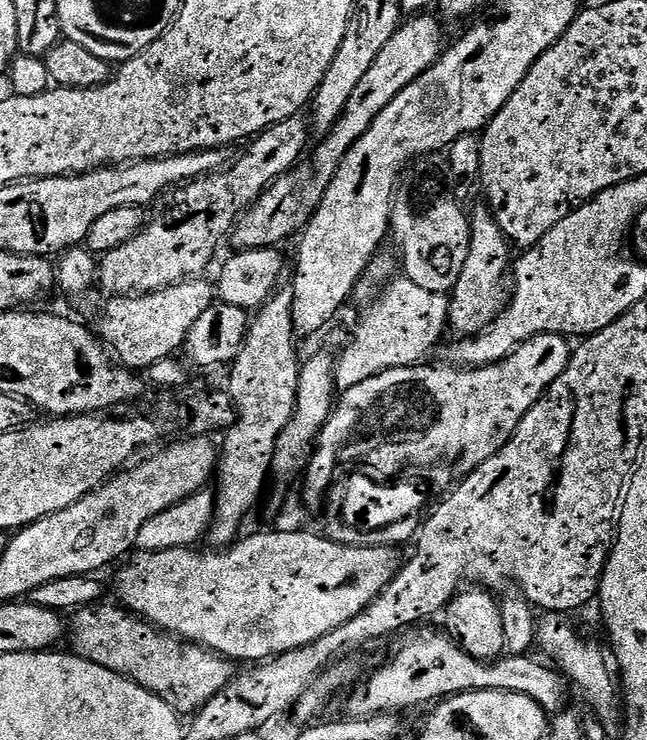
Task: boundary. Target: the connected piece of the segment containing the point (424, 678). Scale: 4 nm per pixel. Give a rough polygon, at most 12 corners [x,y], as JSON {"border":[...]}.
{"border":[[409,631],[368,681],[353,717],[502,690],[565,707],[566,680],[532,654],[491,662],[451,636]]}

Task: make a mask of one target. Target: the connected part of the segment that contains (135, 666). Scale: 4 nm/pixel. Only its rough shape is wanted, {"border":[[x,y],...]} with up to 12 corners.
{"border":[[119,603],[70,616],[71,655],[195,714],[233,661]]}

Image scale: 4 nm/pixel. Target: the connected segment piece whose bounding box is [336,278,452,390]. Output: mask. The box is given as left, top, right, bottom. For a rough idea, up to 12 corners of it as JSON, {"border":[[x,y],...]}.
{"border":[[393,279],[336,360],[343,390],[414,368],[451,299]]}

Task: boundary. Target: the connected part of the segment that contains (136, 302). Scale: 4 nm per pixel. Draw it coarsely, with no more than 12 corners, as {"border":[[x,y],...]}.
{"border":[[207,279],[113,296],[98,336],[125,368],[184,347],[217,299]]}

